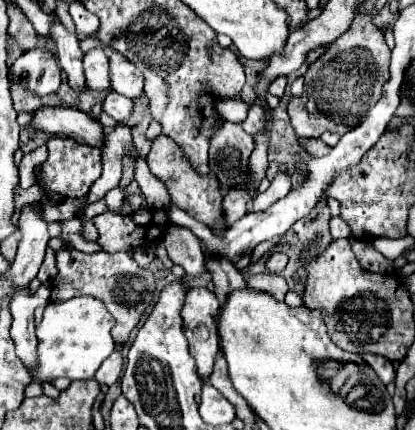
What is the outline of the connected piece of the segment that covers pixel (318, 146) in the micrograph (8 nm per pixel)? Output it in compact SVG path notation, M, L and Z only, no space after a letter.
M302 138L301 145L314 157L322 157L330 151L330 147L324 141L320 141L320 138Z

